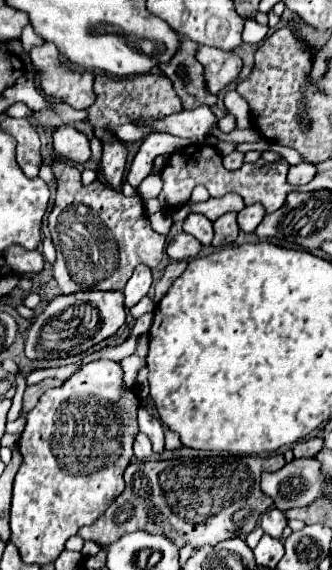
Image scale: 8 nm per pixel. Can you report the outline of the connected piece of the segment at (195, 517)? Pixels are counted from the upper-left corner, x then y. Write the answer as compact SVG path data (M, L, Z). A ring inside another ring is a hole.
M272 455L272 457L206 457L206 459L170 459L170 461L138 461L130 463L124 471L124 481L126 489L112 501L112 505L94 521L94 525L82 527L78 535L82 539L90 539L98 545L108 545L110 541L120 539L122 535L130 531L148 531L148 533L158 533L158 535L168 535L176 547L184 547L190 543L192 547L202 547L202 545L216 545L224 539L238 537L240 529L244 523L250 525L250 531L256 525L256 519L272 507L272 499L266 497L260 491L260 475L264 471L278 471L284 467L284 457L282 455ZM212 501L224 501L228 505L240 503L242 513L248 513L248 517L212 517Z

